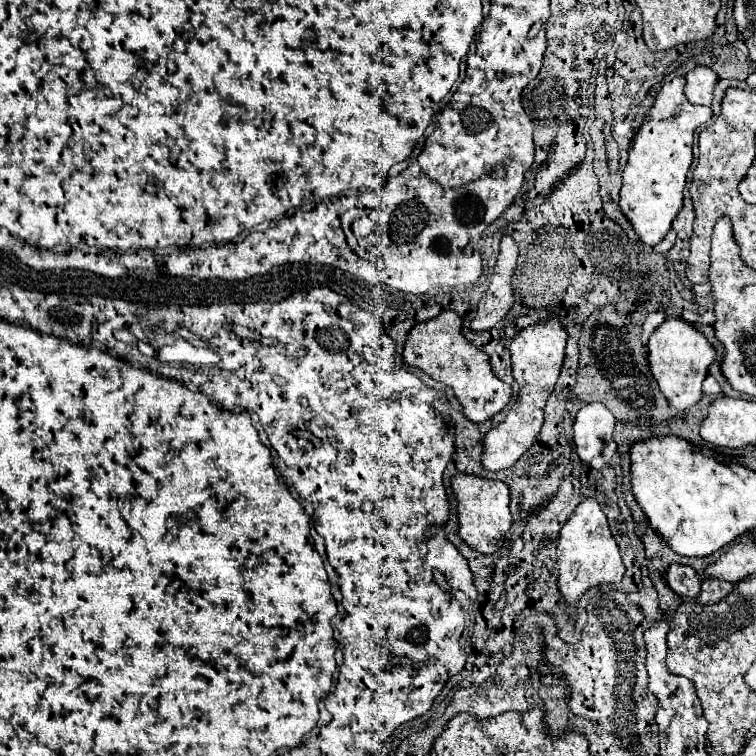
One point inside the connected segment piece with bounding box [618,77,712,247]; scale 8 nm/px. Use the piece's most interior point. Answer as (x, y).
(661, 154)

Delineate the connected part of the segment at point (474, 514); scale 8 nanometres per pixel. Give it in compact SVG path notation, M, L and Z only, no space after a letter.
M454 475L450 483L454 497L458 501L458 535L460 539L476 549L478 553L490 555L496 553L504 545L504 535L512 527L512 517L510 517L510 489L502 481L492 481L492 479L482 479L474 475Z

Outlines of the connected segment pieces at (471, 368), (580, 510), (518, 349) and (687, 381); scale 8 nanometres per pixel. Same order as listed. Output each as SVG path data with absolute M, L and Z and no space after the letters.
M442 311L434 319L416 323L408 333L402 357L406 365L418 367L432 379L450 387L454 391L454 397L462 405L464 417L472 423L482 423L502 411L502 407L510 401L510 385L506 385L492 373L488 355L466 341L460 333L460 327L462 319L454 311Z
M584 499L570 519L560 529L558 545L556 545L556 567L558 567L558 591L566 601L566 613L570 623L578 621L576 603L578 599L592 587L602 583L618 583L624 575L624 563L618 553L618 545L608 529L606 515L602 513L596 499Z
M554 315L546 323L530 325L528 329L522 329L514 337L514 341L510 345L510 355L512 355L512 377L518 381L518 389L520 389L518 391L518 401L516 401L516 405L512 405L512 409L508 411L506 419L500 425L490 429L480 439L482 447L484 447L482 457L480 457L482 467L486 467L490 471L508 469L536 441L536 437L540 433L540 427L544 423L546 399L552 393L552 389L558 381L558 375L560 375L560 369L562 369L566 341L568 341L568 335L566 335L558 315Z
M668 317L648 339L648 367L654 379L658 381L658 387L662 395L668 399L668 403L680 411L690 409L696 405L702 397L702 381L708 375L708 367L714 361L714 349L706 341L706 337L688 325L684 319Z

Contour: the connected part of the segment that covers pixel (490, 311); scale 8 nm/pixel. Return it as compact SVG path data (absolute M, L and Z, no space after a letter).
M504 235L500 241L500 255L490 277L488 291L478 301L478 313L472 319L472 331L486 331L492 329L512 307L512 273L516 269L518 247L510 235Z

